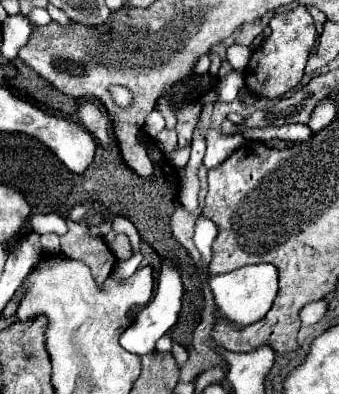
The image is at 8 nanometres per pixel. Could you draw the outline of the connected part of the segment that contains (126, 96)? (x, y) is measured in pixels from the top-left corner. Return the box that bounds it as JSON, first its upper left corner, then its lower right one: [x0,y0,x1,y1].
[110,86,134,108]

